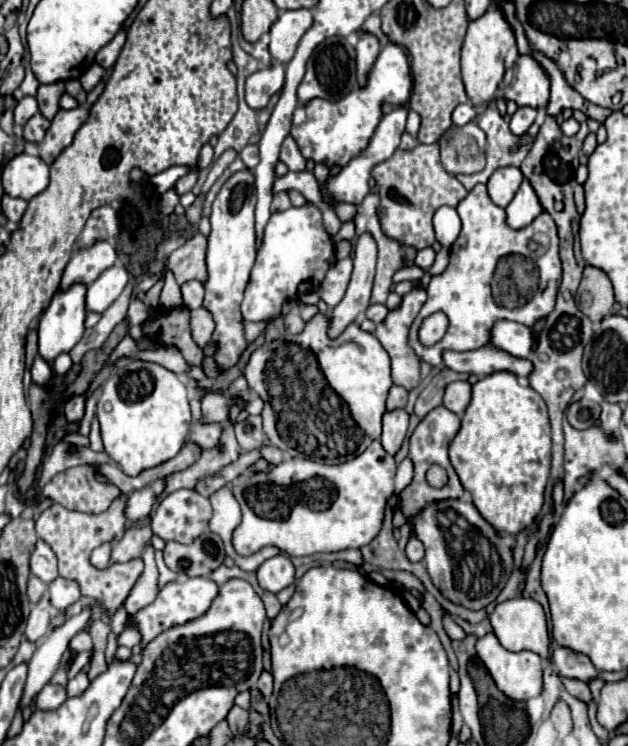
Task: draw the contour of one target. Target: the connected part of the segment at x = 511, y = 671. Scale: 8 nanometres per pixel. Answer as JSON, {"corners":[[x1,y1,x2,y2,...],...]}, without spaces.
{"corners":[[487,634,483,638,477,640,477,654,483,660,483,664,487,666,489,674,493,676,497,688,501,692,505,692,511,700,529,700,533,696,541,694,541,686,543,686,543,666,541,666,541,658,535,652,529,650,521,650,521,652,509,652,505,650,499,640,493,634]]}

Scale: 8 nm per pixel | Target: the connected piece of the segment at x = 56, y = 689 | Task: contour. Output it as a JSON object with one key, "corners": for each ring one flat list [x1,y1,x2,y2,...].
{"corners":[[45,684,43,690,35,698,35,708,37,710,57,710,65,700,67,700,67,694,63,686]]}

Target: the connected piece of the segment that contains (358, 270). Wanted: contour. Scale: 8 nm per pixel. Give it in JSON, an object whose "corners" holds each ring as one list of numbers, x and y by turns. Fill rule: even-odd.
{"corners":[[363,232,355,244,353,256,353,276,347,288,345,298,331,310,331,338,337,338,347,324,359,318,369,308,369,296,375,276,375,262,377,262,377,244,369,232]]}

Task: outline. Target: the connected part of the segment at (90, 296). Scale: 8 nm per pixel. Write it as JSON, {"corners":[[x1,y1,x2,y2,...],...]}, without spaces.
{"corners":[[115,264,107,268,93,284,87,288,87,310,91,312,103,312,115,298,123,292,123,288,129,282,129,272,125,266]]}

